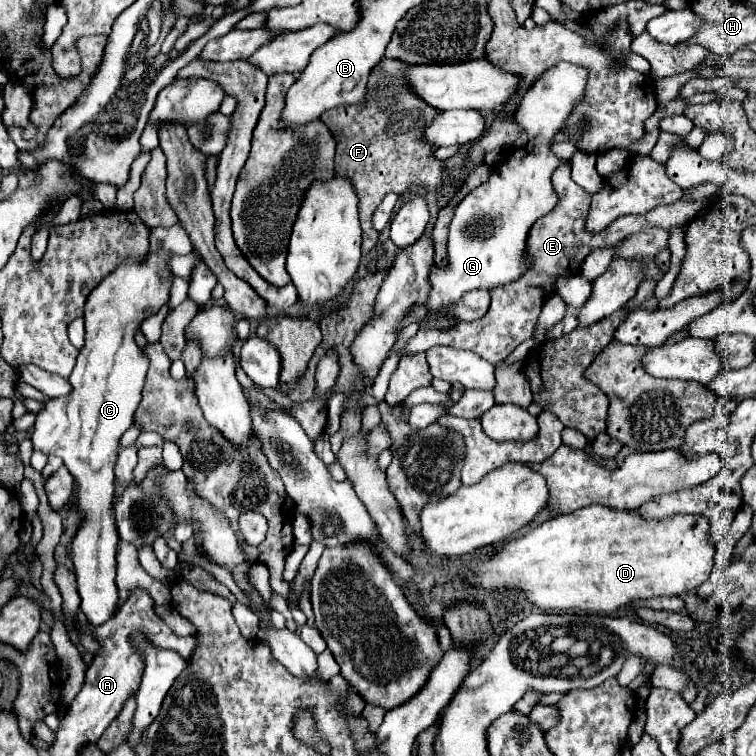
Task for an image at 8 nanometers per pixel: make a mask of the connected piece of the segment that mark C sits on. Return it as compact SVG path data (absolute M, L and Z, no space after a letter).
M148 253L144 261L124 261L114 273L110 273L90 295L84 307L84 321L86 321L86 345L82 347L76 367L70 375L70 383L74 385L72 393L68 397L50 399L42 413L36 417L34 433L32 433L32 445L34 451L42 451L48 455L56 455L64 461L68 471L74 475L74 481L78 483L78 507L84 515L82 525L78 527L70 551L72 561L76 567L76 583L78 593L82 597L82 611L86 619L92 625L106 623L116 609L118 603L118 587L116 587L116 545L120 543L114 515L112 515L112 499L114 499L114 463L118 459L118 445L122 433L132 425L134 411L140 403L140 393L144 385L144 377L148 371L148 357L144 351L136 345L134 335L140 329L140 323L158 313L158 309L168 301L170 297L170 285L172 275L168 275L166 269L166 257Z

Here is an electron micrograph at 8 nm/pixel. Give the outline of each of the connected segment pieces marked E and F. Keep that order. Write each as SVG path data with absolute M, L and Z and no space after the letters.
M560 165L560 169L556 169L556 173L552 175L552 185L556 189L558 195L558 205L556 209L552 209L552 213L540 217L540 221L536 221L528 233L528 261L530 261L530 269L528 273L524 273L524 277L518 277L516 281L508 283L508 285L500 285L496 289L490 289L490 309L488 313L472 323L458 323L452 329L430 329L430 325L422 325L418 329L418 333L414 337L408 339L408 343L400 349L394 351L380 375L376 377L374 385L372 385L372 395L382 401L388 389L388 381L390 375L394 373L394 369L398 367L398 361L404 353L418 353L418 351L426 351L434 345L450 345L450 347L458 347L458 349L470 349L474 353L478 353L482 359L486 359L488 363L496 365L502 359L506 359L522 341L532 337L532 329L536 325L536 317L540 315L540 305L544 305L546 297L550 297L552 293L552 281L556 277L572 277L580 273L580 265L586 259L586 255L598 247L608 247L618 243L620 239L632 235L632 233L640 233L640 229L652 229L652 227L660 227L660 229L672 229L678 225L684 225L696 217L702 215L706 201L688 201L688 199L680 199L674 201L672 205L660 205L656 209L652 209L652 213L642 213L642 215L624 215L618 217L614 221L614 225L608 225L608 229L604 233L588 233L586 231L586 217L588 217L588 207L590 207L590 193L586 193L582 187L578 187L572 177L570 177L570 165Z
M382 59L370 73L368 97L364 103L350 105L350 107L336 107L336 109L326 111L320 117L328 125L328 129L332 131L332 135L338 143L338 147L336 147L336 173L348 177L356 189L356 195L360 197L358 211L360 211L360 223L362 223L362 253L364 255L368 255L378 243L378 231L372 227L372 213L376 211L376 207L380 205L384 195L386 193L402 195L406 191L416 189L418 185L424 185L426 189L434 191L440 185L440 177L442 177L442 163L432 155L436 147L422 141L422 133L424 133L426 125L436 117L438 111L432 109L430 105L426 105L424 101L420 101L408 89L408 85L402 81L400 75L404 73L406 67L408 67L408 63L394 61L394 59Z

